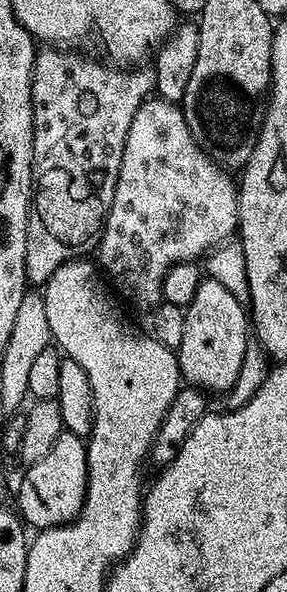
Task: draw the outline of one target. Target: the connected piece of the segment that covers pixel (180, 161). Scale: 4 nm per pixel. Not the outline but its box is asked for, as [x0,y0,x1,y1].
[97,100,239,310]

